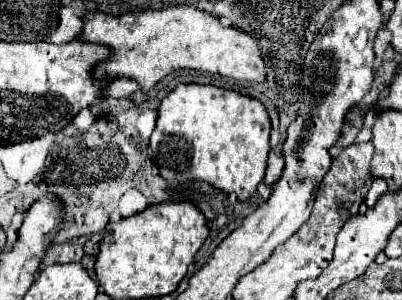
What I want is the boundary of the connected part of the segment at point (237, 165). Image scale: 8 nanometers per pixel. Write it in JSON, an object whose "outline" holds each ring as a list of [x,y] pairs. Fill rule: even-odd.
{"outline":[[[179,84],[171,90],[159,110],[157,110],[157,126],[151,134],[151,160],[159,168],[159,174],[165,180],[205,180],[211,186],[227,192],[237,194],[239,200],[249,200],[259,182],[265,176],[267,160],[269,160],[269,132],[271,122],[267,116],[265,106],[251,96],[243,96],[233,90],[223,90],[209,84]]]}

